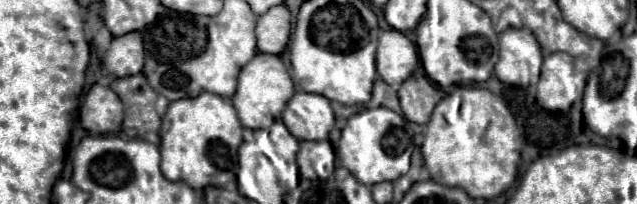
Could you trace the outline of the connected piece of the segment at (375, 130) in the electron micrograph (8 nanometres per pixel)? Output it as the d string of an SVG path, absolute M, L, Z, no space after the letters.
M377 107L377 109L365 109L361 113L355 113L347 119L347 125L343 127L341 143L339 143L339 159L345 169L349 169L355 179L363 185L375 185L383 181L395 181L397 177L405 175L411 165L411 154L407 154L407 149L400 155L389 155L383 149L383 137L393 129L393 127L403 127L405 119L397 115L395 111L387 107Z

